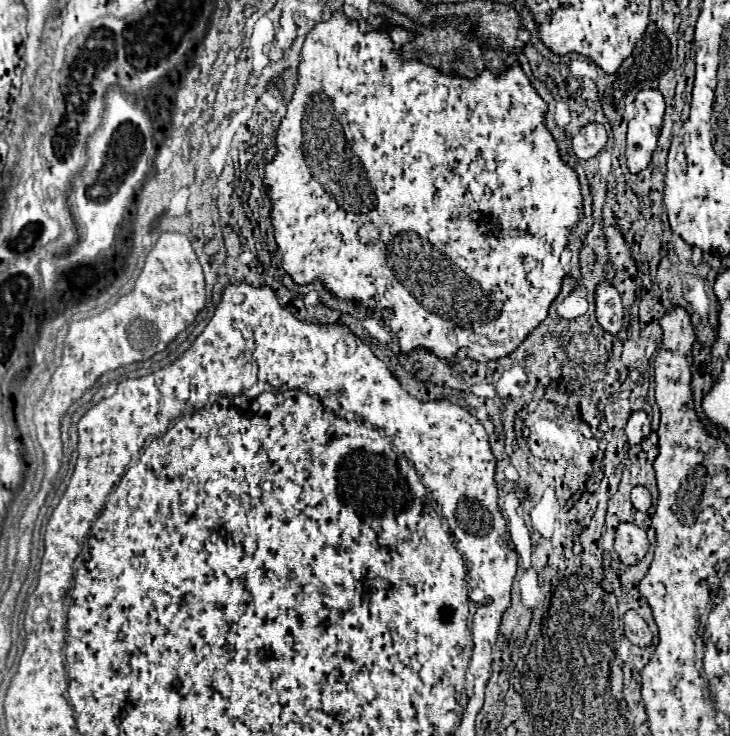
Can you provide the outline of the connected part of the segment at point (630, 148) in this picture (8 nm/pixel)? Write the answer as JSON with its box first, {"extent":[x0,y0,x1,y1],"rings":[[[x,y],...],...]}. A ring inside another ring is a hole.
{"extent":[626,89,664,173],"rings":[[[644,89],[636,95],[636,117],[628,123],[626,157],[630,173],[640,173],[648,167],[658,143],[664,117],[664,99],[656,89]]]}

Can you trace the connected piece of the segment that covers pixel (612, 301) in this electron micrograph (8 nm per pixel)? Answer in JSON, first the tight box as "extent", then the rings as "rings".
{"extent":[596,283,622,333],"rings":[[[598,283],[596,285],[596,319],[608,333],[618,333],[622,327],[622,301],[620,293],[610,283]]]}

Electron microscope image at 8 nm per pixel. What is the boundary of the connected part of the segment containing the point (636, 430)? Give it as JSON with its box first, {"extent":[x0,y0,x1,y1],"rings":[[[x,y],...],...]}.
{"extent":[624,411,650,445],"rings":[[[644,411],[632,413],[624,431],[626,431],[626,439],[630,445],[638,445],[642,439],[646,439],[650,435],[650,421],[648,421],[646,413]]]}

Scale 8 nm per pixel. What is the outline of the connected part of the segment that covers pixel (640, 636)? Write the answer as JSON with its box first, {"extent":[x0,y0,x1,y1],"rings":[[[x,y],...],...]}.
{"extent":[624,611,652,647],"rings":[[[628,611],[624,615],[624,633],[630,639],[630,643],[634,643],[638,647],[652,645],[652,633],[650,633],[646,621],[636,611]]]}

